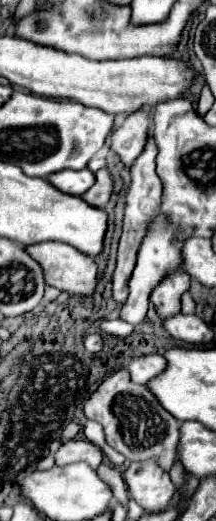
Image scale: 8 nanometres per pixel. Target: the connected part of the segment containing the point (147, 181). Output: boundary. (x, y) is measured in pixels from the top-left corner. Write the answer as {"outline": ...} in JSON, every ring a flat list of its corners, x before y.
{"outline":[[149,135,149,141,143,149,143,153,135,159,131,167,131,189,127,193,127,205,125,205,125,217,123,217,123,235,119,241,119,253,117,253,117,267,113,273,113,297,119,303,127,301,129,295,129,277,135,269,135,259,139,251,139,243,143,241,143,235,147,235,147,227,153,223,153,219,159,217,159,199,161,199,161,179,155,173,155,155,157,147,153,143,153,137]]}

